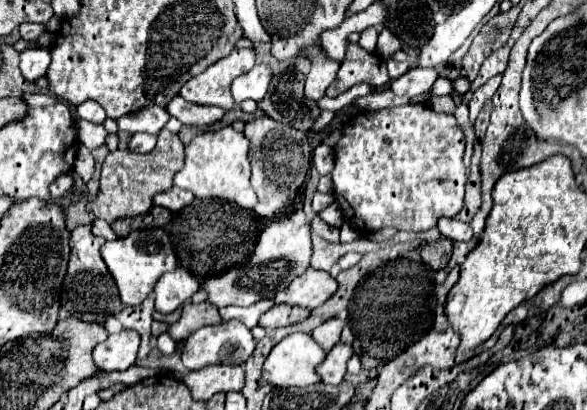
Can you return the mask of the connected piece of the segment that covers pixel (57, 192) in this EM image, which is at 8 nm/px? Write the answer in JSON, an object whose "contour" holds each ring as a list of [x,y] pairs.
{"contour":[[[72,171],[67,174],[59,176],[49,187],[51,196],[54,198],[60,198],[65,195],[65,193],[72,190]]]}

